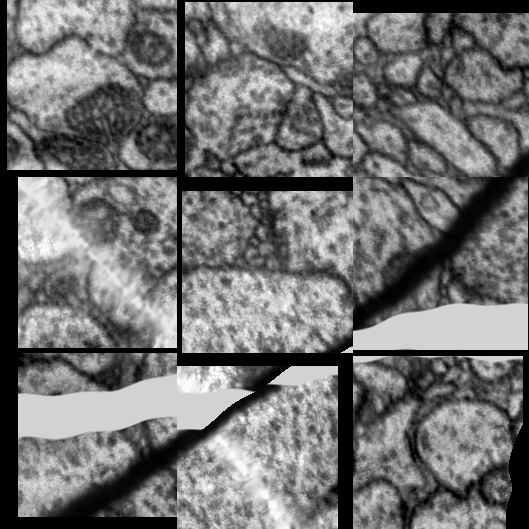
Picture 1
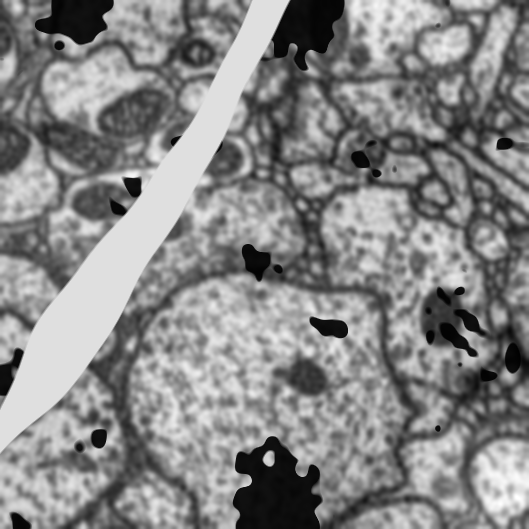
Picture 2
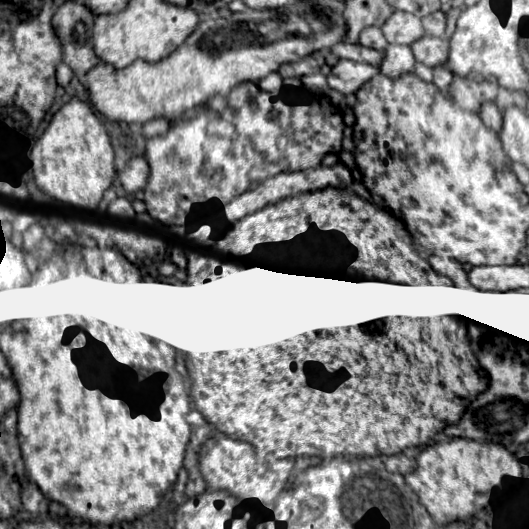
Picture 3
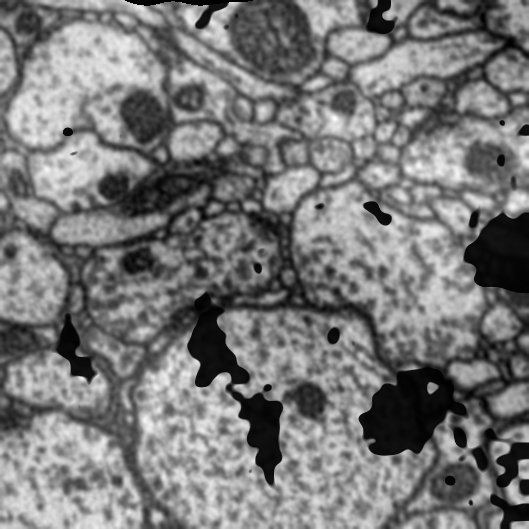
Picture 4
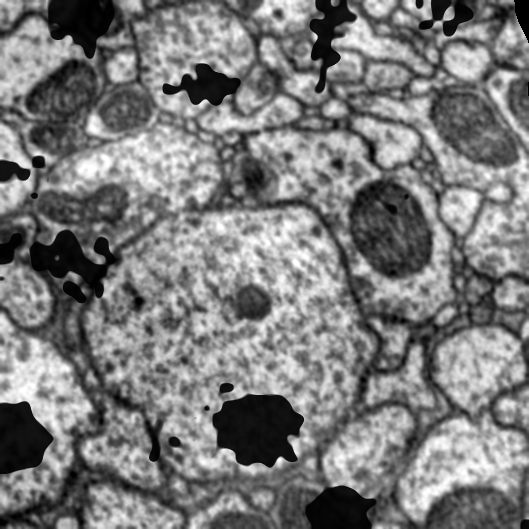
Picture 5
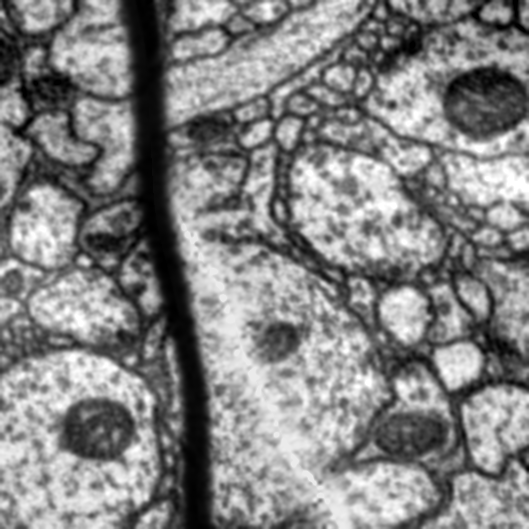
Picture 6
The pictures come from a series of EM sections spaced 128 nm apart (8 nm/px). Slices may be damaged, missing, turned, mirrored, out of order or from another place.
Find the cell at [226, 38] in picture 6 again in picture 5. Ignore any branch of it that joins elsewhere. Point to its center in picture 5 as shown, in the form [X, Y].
[122, 68]

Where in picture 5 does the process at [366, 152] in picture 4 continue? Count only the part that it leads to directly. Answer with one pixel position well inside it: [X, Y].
[304, 52]

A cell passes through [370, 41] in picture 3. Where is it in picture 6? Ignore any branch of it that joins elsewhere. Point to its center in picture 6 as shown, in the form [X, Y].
[300, 105]

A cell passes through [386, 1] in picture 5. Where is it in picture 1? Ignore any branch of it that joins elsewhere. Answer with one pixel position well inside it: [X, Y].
[404, 72]

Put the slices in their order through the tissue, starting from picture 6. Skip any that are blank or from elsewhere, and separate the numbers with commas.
6, 3, 4, 2, 1, 5

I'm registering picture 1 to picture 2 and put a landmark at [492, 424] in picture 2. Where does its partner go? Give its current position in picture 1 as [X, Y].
[441, 393]

